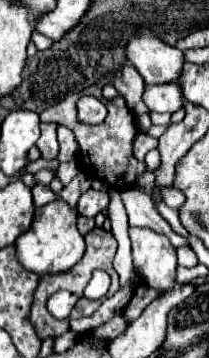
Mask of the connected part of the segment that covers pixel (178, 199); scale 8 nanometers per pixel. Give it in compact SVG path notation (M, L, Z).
M162 187L161 195L163 202L174 208L179 210L180 206L185 202L185 196L180 192L180 190L175 189L173 187Z

